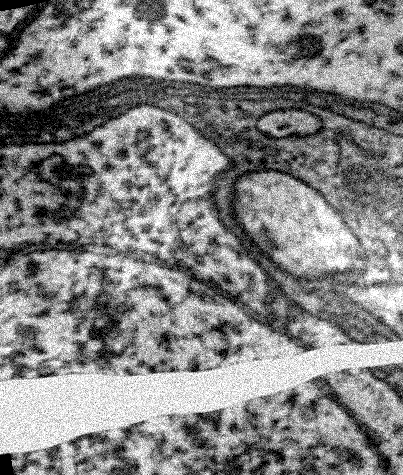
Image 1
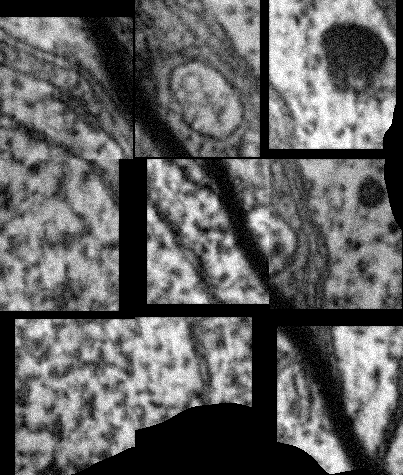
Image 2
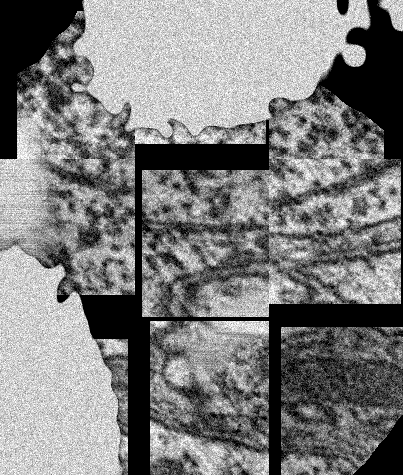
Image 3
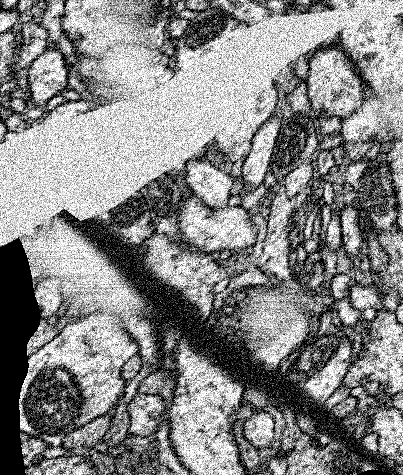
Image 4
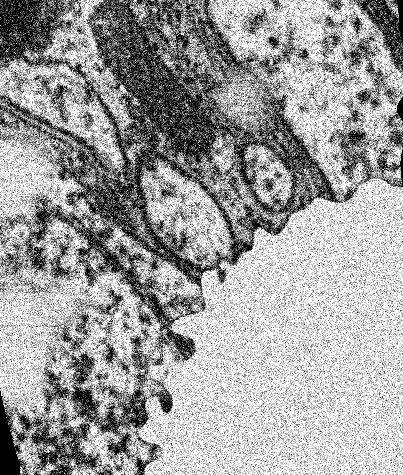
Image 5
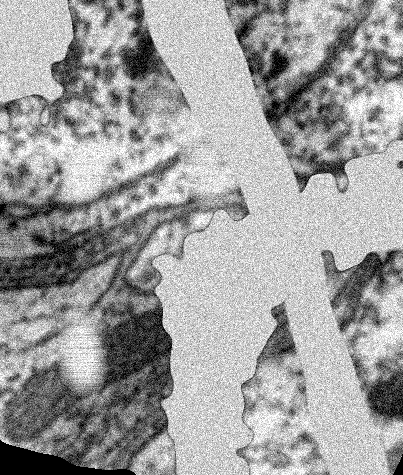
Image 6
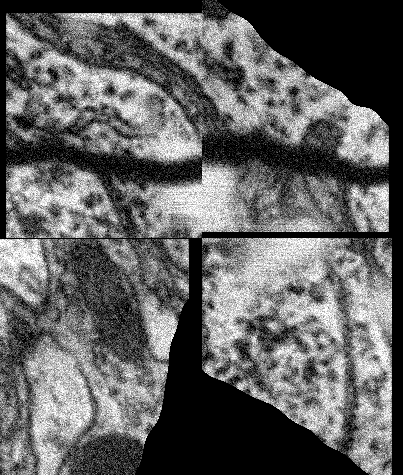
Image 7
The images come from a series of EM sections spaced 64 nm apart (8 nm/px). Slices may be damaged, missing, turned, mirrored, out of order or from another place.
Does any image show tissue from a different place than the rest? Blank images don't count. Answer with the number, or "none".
4

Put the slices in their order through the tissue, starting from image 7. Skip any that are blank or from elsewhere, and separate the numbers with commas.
7, 3, 1, 5, 6, 2

